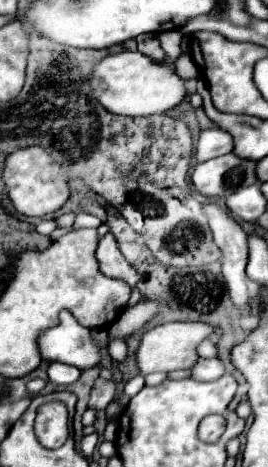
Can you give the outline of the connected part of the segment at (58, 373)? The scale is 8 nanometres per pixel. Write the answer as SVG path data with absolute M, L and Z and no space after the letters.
M52 362L48 368L48 380L52 384L72 384L78 380L78 376L80 376L80 370L70 366L70 364Z

